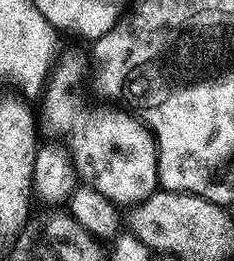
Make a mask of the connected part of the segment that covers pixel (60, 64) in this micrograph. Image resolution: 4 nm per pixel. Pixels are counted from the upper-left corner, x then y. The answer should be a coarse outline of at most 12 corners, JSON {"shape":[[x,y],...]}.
{"shape":[[87,54],[53,62],[36,109],[77,180],[119,207],[159,188],[158,144],[90,105]]}

